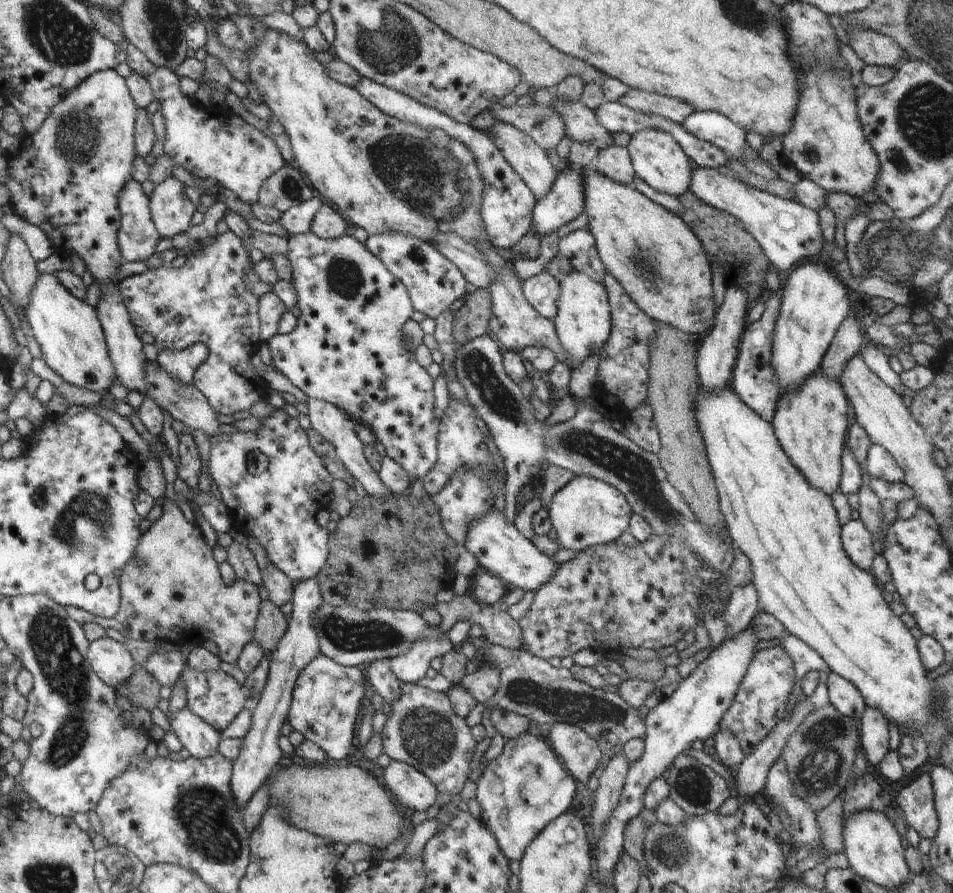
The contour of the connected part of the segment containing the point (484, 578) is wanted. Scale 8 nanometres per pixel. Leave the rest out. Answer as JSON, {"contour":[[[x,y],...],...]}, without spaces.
{"contour":[[[480,569],[472,576],[468,592],[478,604],[495,607],[504,601],[509,589],[498,576]]]}

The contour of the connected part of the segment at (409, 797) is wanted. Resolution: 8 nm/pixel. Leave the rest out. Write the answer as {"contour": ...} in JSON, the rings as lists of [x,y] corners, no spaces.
{"contour":[[[391,761],[383,769],[383,784],[401,809],[434,811],[438,797],[436,788],[422,772],[397,761]]]}

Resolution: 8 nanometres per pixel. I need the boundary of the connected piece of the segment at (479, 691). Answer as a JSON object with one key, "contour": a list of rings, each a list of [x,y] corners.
{"contour":[[[486,661],[484,666],[474,674],[466,674],[456,686],[466,688],[466,692],[474,696],[476,704],[486,703],[486,700],[490,700],[500,686],[500,670],[498,666]]]}

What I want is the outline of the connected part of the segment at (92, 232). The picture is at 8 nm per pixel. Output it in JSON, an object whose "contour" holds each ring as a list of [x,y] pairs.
{"contour":[[[115,69],[102,70],[88,76],[62,102],[58,102],[56,108],[50,110],[50,118],[41,128],[26,136],[19,151],[14,156],[7,157],[10,178],[4,180],[2,185],[6,186],[11,206],[21,220],[28,220],[28,223],[38,226],[61,255],[71,256],[74,252],[76,256],[80,256],[92,273],[92,280],[100,282],[100,304],[95,310],[103,329],[116,380],[129,391],[140,392],[142,396],[147,397],[147,354],[143,351],[142,342],[134,331],[122,294],[118,290],[121,280],[114,280],[118,278],[116,274],[122,260],[116,240],[116,232],[120,225],[118,194],[124,190],[126,182],[133,178],[132,162],[137,157],[134,148],[136,112],[138,109],[130,97],[125,79]]]}

